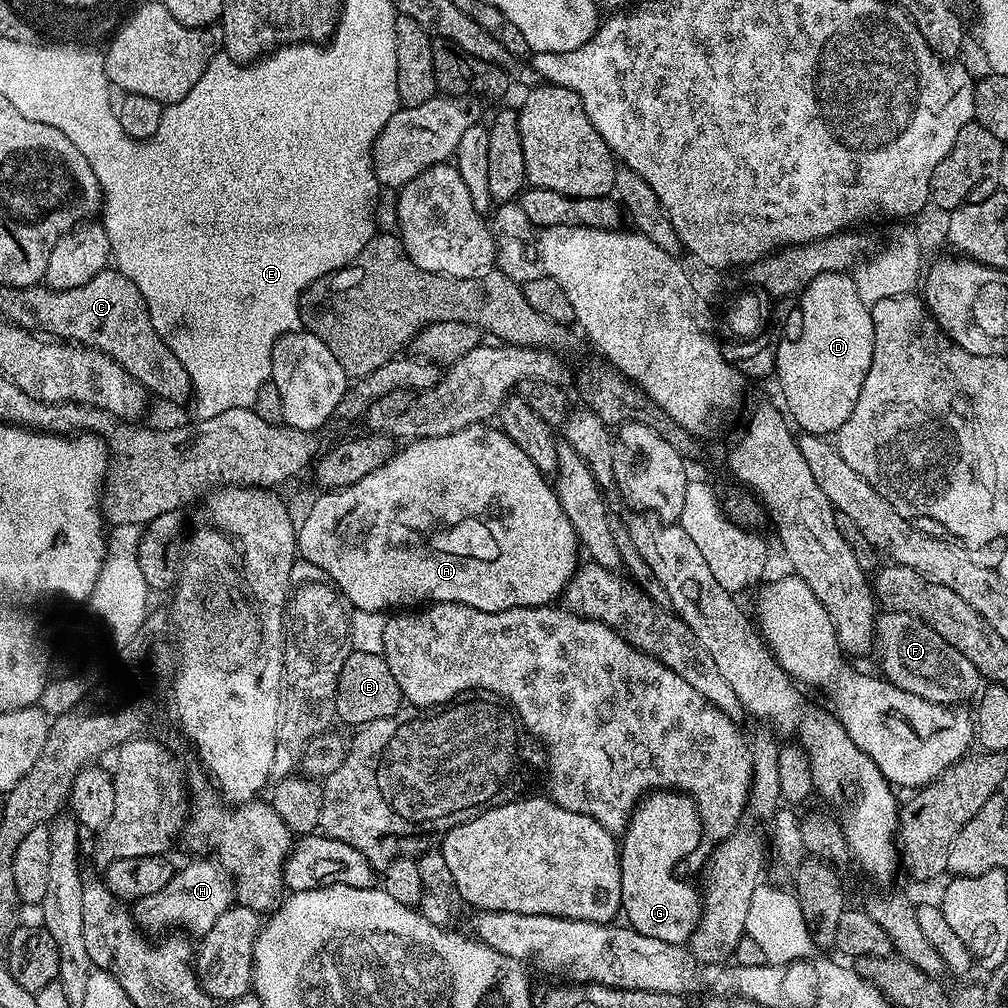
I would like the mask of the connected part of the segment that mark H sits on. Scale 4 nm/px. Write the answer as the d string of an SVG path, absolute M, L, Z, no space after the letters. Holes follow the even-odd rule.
M198 858L184 871L177 871L169 883L155 894L133 903L132 913L141 931L148 934L162 934L178 929L182 932L191 930L193 937L200 937L209 932L221 914L233 905L235 888L232 878L214 858ZM179 927L179 928L176 928Z

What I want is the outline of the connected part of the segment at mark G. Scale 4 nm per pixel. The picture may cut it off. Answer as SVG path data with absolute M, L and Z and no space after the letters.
M659 789L641 797L620 840L622 870L621 911L636 932L664 942L687 943L700 918L702 898L684 879L674 876L676 864L690 855L704 838L697 806L687 793Z

